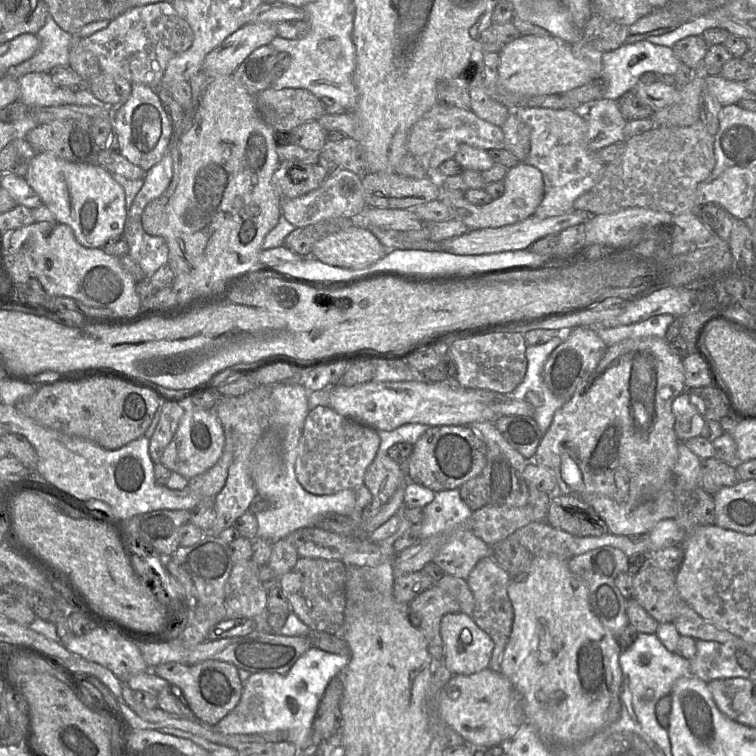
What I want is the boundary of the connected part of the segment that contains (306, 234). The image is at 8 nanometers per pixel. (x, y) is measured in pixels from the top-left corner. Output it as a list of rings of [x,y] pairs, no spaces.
[[[337,216],[321,220],[315,224],[295,228],[284,240],[284,246],[292,252],[310,257],[314,244],[329,234],[354,226],[352,217]]]

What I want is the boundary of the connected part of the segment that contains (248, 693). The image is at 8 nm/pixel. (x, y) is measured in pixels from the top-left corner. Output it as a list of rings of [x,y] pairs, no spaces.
[[[311,647],[286,674],[251,674],[244,669],[238,669],[244,684],[241,699],[236,708],[214,727],[224,734],[264,734],[286,731],[287,742],[294,744],[299,752],[308,752],[315,748],[313,723],[325,690],[330,681],[346,669],[349,662],[349,656]]]

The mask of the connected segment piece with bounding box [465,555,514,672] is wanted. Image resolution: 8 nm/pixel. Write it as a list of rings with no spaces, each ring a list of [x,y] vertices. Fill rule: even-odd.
[[[489,555],[476,564],[465,581],[475,600],[471,618],[481,630],[490,636],[494,643],[488,667],[493,671],[501,672],[501,661],[511,634],[514,618],[513,606],[507,592],[511,577]]]

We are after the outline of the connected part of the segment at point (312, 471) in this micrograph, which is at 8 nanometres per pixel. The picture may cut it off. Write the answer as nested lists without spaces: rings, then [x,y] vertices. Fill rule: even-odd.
[[[317,406],[308,413],[298,445],[296,478],[307,492],[332,495],[364,485],[364,476],[379,448],[377,431],[346,418],[330,407]]]

